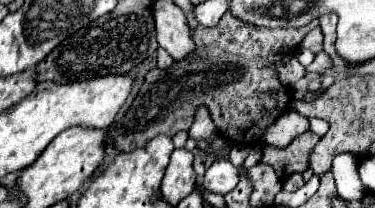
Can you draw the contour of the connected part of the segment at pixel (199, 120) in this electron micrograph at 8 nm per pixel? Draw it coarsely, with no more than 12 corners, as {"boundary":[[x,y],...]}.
{"boundary":[[198,109],[190,139],[212,141],[216,127],[206,109]]}

